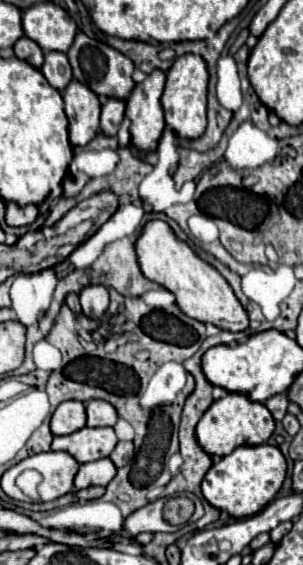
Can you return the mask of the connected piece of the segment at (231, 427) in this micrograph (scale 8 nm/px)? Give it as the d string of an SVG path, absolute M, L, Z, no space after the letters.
M227 393L223 399L215 401L197 425L197 441L209 455L229 455L239 445L261 445L267 443L275 429L275 419L263 403L251 401L243 393Z

